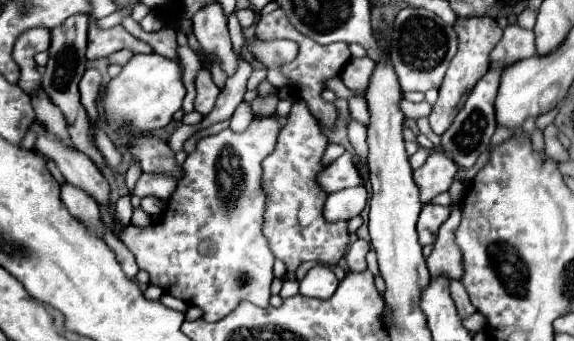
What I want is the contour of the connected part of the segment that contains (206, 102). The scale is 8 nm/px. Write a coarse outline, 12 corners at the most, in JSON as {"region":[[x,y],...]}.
{"region":[[207,68],[195,78],[195,110],[207,116],[215,106],[219,88]]}

